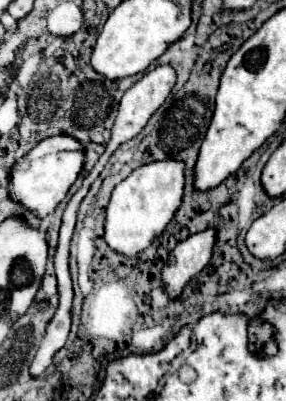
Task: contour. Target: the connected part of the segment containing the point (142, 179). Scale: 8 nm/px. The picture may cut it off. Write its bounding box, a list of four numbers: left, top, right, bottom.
[104,159,184,257]

